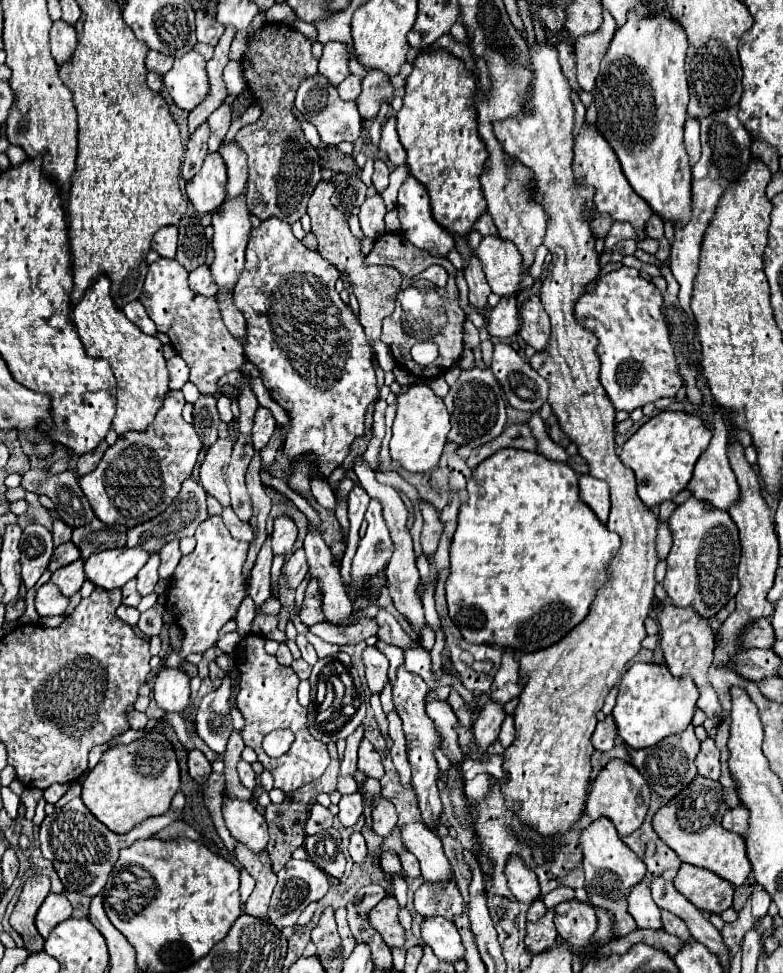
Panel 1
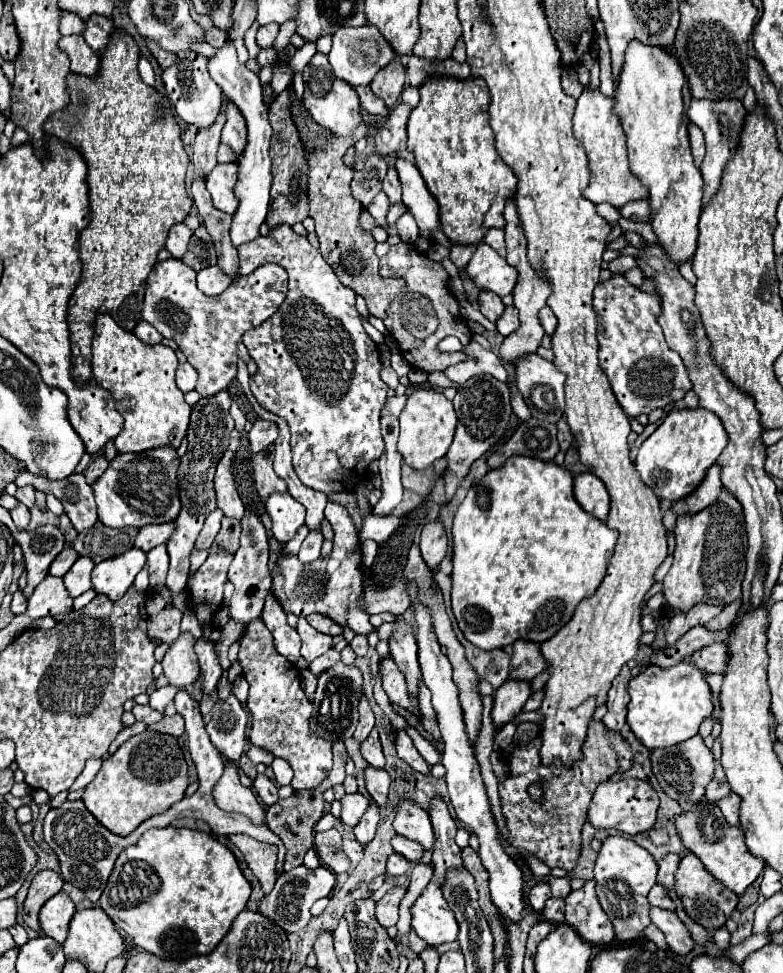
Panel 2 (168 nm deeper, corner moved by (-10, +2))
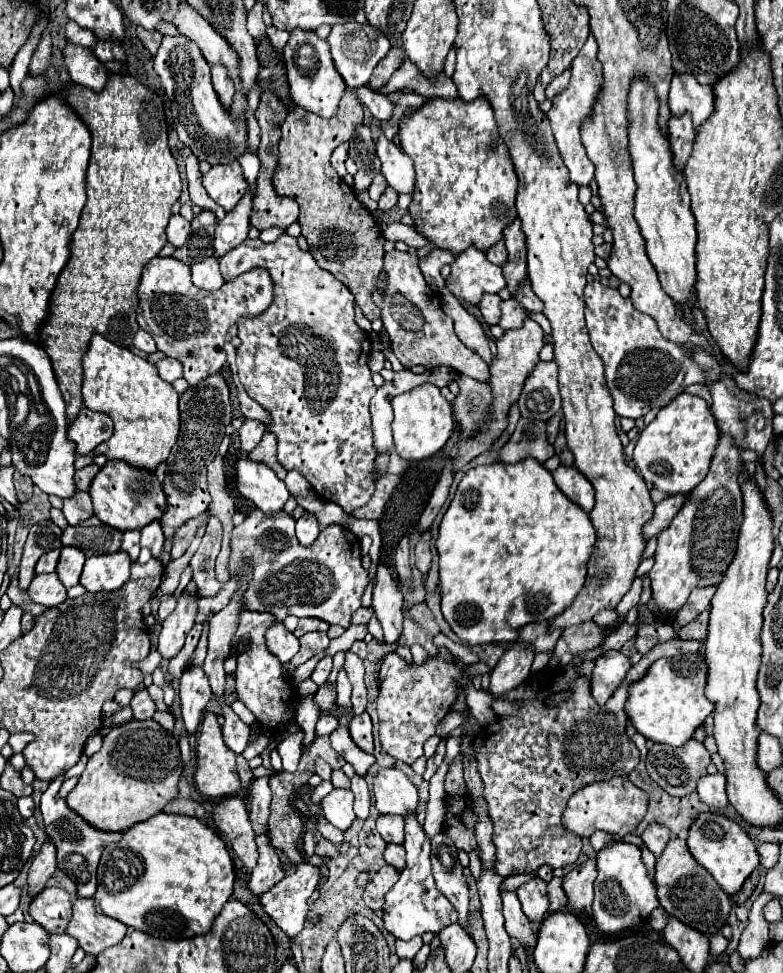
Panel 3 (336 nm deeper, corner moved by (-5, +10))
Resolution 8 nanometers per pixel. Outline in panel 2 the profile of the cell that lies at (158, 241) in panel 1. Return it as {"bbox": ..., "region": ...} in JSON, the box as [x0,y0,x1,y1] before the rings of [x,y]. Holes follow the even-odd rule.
{"bbox":[166,223,192,259],"region":[[[176,223],[170,229],[168,239],[166,239],[166,249],[172,253],[172,257],[176,257],[176,259],[182,259],[184,257],[190,237],[192,237],[192,231],[184,223]]]}

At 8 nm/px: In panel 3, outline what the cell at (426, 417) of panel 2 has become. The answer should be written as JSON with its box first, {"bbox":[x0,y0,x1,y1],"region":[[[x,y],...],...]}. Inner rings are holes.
{"bbox":[393,385,455,461],"region":[[[419,385],[407,393],[401,393],[393,401],[393,437],[395,437],[395,449],[403,459],[419,461],[435,455],[451,437],[451,431],[455,427],[453,409],[449,401],[441,395],[441,391],[435,385]]]}

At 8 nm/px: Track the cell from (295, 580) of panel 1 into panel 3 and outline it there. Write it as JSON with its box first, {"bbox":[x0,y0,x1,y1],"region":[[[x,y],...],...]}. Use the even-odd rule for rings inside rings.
{"bbox":[297,513,319,545],"region":[[[305,513],[301,519],[297,519],[297,539],[301,545],[311,545],[319,535],[319,523],[313,513]]]}

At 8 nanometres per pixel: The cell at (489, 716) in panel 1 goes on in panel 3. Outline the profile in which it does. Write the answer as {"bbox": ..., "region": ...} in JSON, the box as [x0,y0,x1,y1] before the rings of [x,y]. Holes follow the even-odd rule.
{"bbox":[491,643,535,697],"region":[[[513,643],[491,671],[491,693],[495,697],[501,697],[503,693],[521,685],[531,673],[533,655],[535,653],[531,653],[527,645]]]}

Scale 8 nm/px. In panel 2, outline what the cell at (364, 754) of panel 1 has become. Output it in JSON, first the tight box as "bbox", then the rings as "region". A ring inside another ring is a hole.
{"bbox":[360,729,386,769],"region":[[[374,729],[370,735],[368,735],[368,739],[362,743],[362,747],[360,747],[360,751],[362,751],[362,755],[364,755],[364,759],[372,765],[372,767],[380,767],[380,769],[384,769],[384,765],[386,765],[386,759],[384,759],[384,753],[382,753],[382,745],[380,745],[380,739],[378,739],[378,731]]]}

